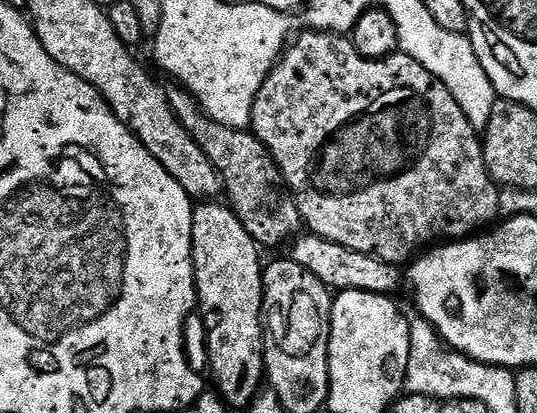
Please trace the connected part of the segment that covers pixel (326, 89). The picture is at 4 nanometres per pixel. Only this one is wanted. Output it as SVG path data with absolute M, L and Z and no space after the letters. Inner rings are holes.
M330 32L306 33L299 39L296 37L288 45L279 65L272 70L270 78L263 85L255 101L253 115L253 133L261 139L279 165L286 185L295 195L295 203L299 205L306 229L314 237L324 238L333 244L341 244L353 252L373 256L382 262L407 264L424 248L431 248L448 240L469 238L490 227L496 221L494 218L500 217L501 214L499 208L501 190L487 171L480 135L469 124L465 112L461 112L457 100L453 100L449 88L445 88L441 80L434 78L424 66L417 64L417 60L413 60L408 54L400 52L389 58L366 58L361 56L361 52L357 52L355 43L350 37Z

